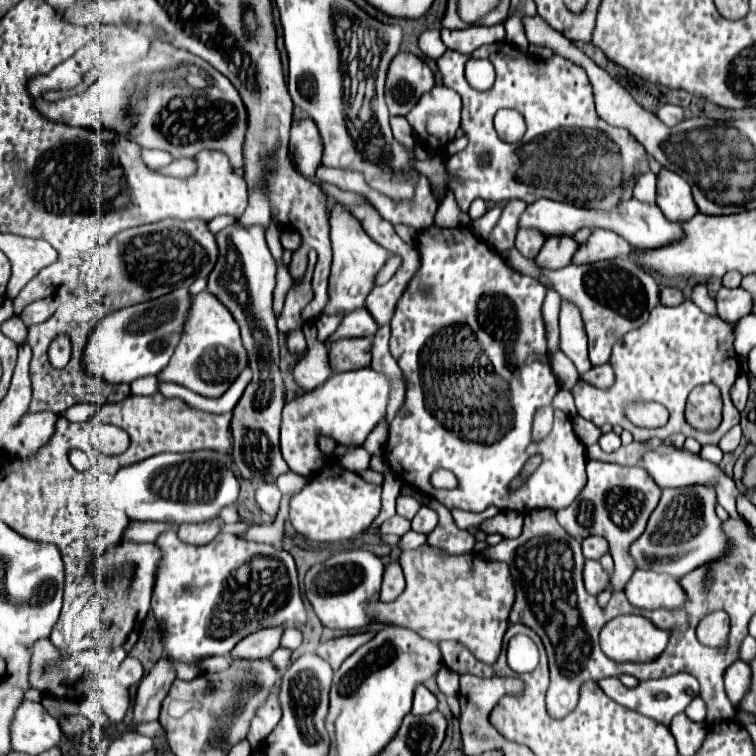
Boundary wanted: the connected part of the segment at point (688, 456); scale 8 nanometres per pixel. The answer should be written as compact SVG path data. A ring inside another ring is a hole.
M662 445L654 451L648 451L642 459L642 467L648 469L648 473L652 475L652 479L660 485L660 487L690 487L690 485L706 485L706 487L714 487L718 504L721 505L732 518L740 518L736 513L736 497L738 497L738 487L734 483L732 477L728 477L718 465L704 461L700 455L694 455L686 449L676 449L672 445Z

